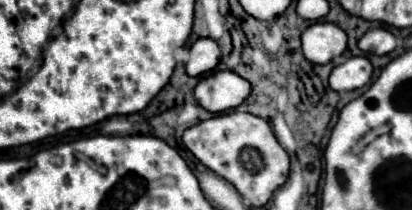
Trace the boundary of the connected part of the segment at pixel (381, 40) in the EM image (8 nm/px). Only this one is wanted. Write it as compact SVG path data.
M374 28L374 30L368 30L360 38L358 48L362 52L384 56L384 54L388 54L388 52L392 52L396 48L396 38L388 30L384 30L384 28Z

